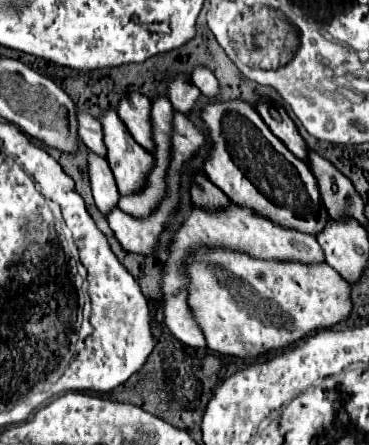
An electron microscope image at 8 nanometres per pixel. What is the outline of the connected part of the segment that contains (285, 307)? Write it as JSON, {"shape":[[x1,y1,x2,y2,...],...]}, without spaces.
{"shape":[[205,248,201,252,197,252,195,256,189,258,187,262,187,274,191,278,189,284,189,306,197,318,197,322,203,328,203,334,209,342,209,348,227,356,237,356,237,358,257,358,261,354,267,354,271,350,279,350,279,348,287,348,299,340,303,340,305,336,309,336,311,332,319,330,319,328,331,328,339,322,345,322,351,314,351,286,347,282,343,282,343,278,327,264,299,264,299,262,269,262,269,260,257,260,251,258,247,254,241,252,229,252,229,250,219,250,219,248]]}

